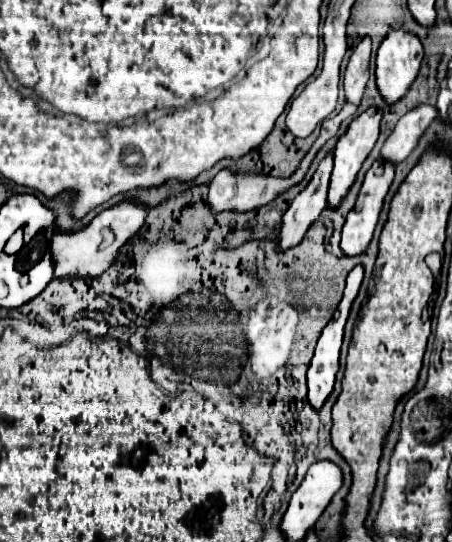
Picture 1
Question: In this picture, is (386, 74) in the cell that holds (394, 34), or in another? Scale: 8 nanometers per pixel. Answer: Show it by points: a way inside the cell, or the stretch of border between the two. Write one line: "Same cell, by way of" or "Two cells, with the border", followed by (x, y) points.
Same cell, by way of (396, 56)

